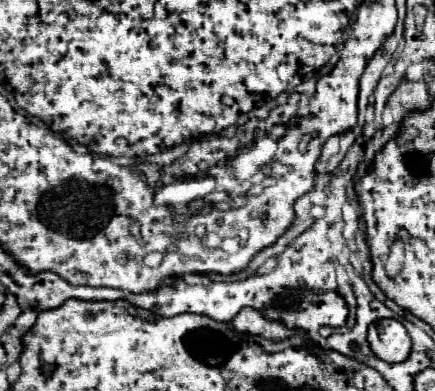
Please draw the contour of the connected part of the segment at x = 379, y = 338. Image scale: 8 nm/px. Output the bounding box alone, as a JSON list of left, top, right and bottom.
[369,318,411,362]

